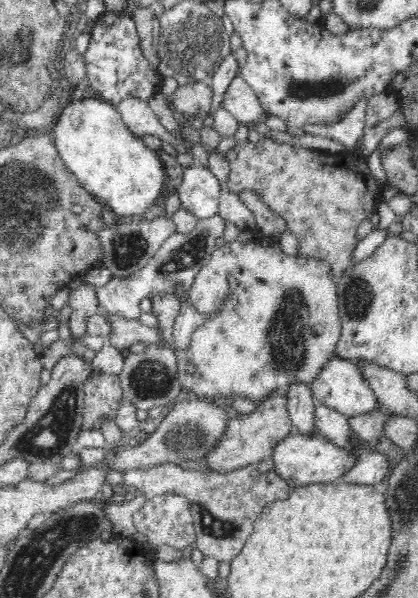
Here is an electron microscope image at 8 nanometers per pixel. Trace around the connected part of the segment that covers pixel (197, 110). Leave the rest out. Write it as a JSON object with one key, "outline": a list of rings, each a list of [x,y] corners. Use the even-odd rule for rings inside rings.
{"outline":[[[209,80],[189,83],[182,87],[177,87],[170,96],[173,105],[172,109],[191,117],[206,115],[212,109],[212,88]]]}

